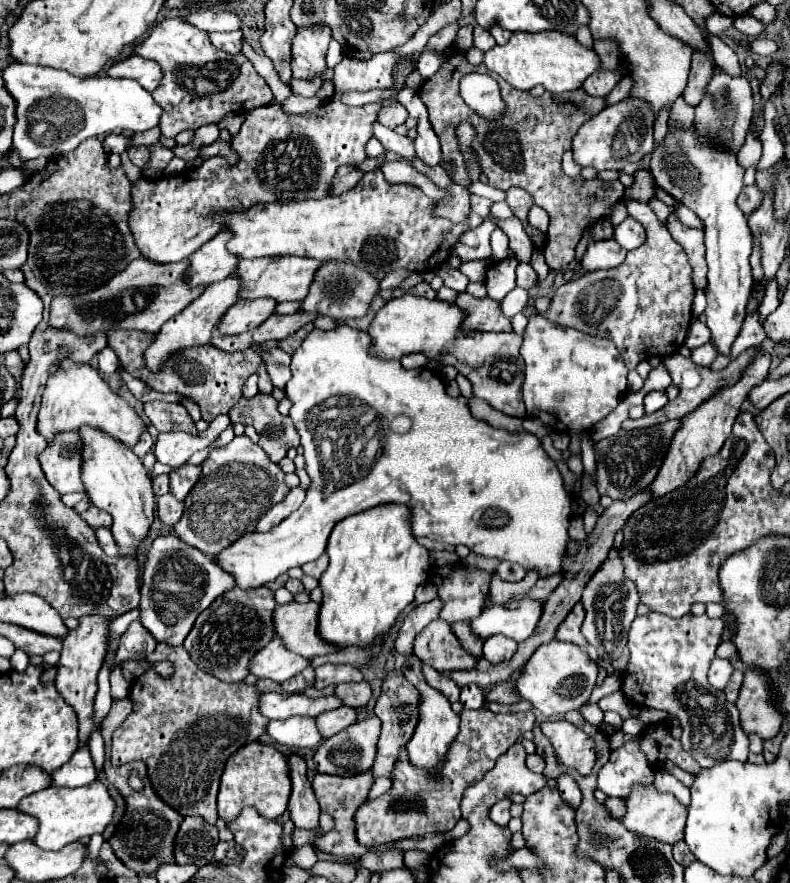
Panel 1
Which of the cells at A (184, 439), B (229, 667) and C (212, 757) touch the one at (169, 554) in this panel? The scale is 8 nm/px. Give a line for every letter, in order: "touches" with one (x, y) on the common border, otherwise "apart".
A: apart
B: touches (204, 610)
C: touches (169, 644)

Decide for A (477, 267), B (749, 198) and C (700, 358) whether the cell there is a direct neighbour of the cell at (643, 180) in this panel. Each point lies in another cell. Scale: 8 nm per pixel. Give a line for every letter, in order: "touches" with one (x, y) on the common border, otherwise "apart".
A: apart
B: apart
C: apart

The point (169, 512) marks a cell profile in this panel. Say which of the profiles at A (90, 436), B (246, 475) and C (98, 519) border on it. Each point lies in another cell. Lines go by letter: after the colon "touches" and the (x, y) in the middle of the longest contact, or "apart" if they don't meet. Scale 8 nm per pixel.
A: touches (155, 505)
B: touches (181, 515)
C: apart

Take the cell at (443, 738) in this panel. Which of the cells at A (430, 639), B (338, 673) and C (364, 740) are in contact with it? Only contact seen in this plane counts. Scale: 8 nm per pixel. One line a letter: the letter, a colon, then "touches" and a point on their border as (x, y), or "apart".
A: touches (419, 659)
B: apart
C: apart

